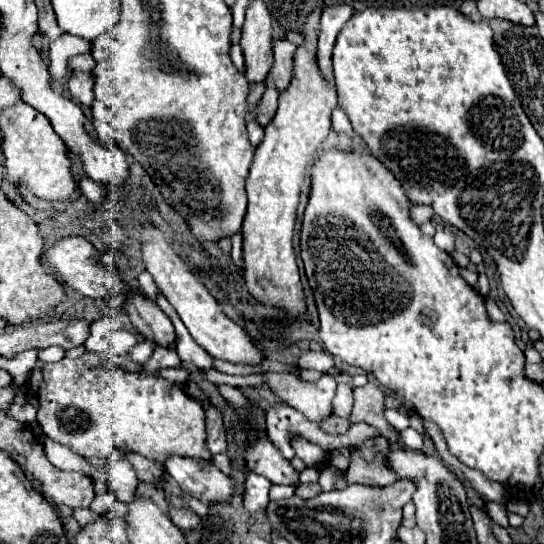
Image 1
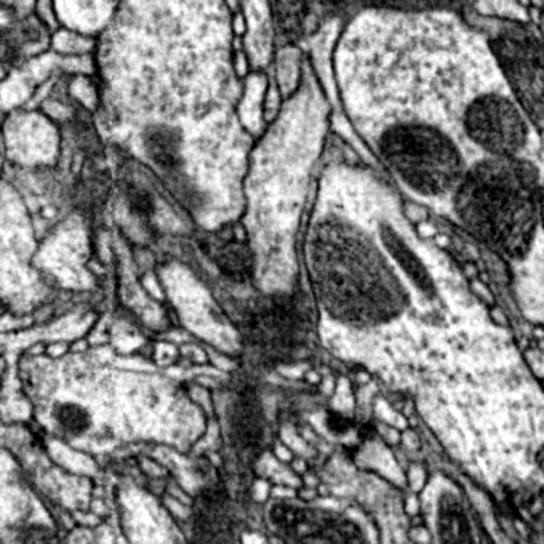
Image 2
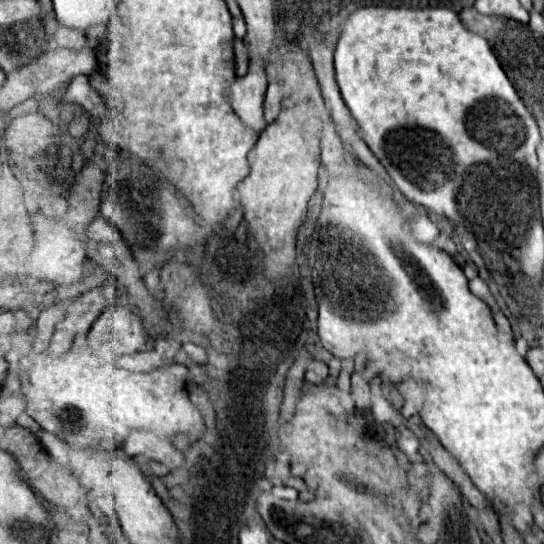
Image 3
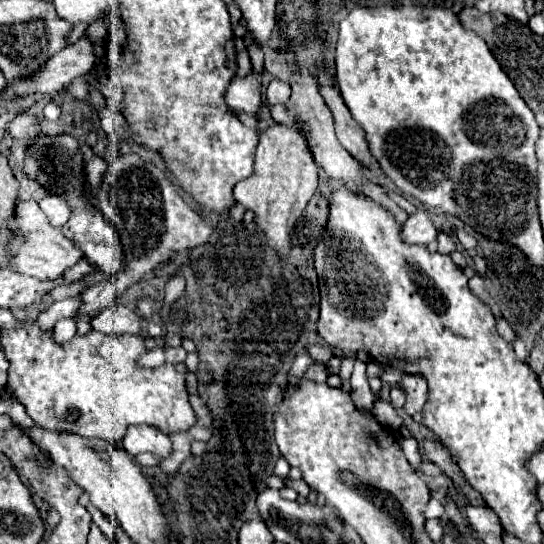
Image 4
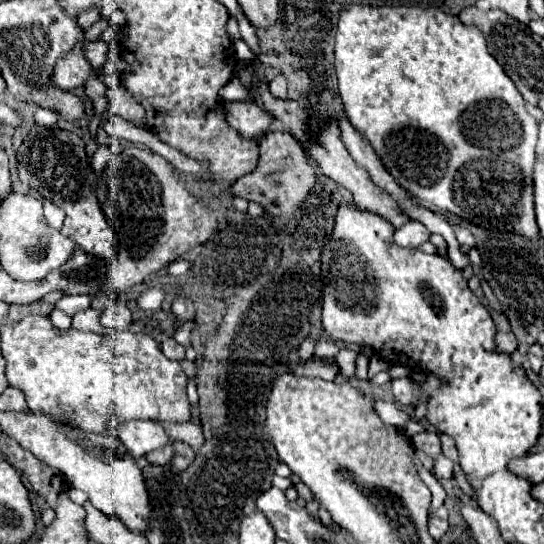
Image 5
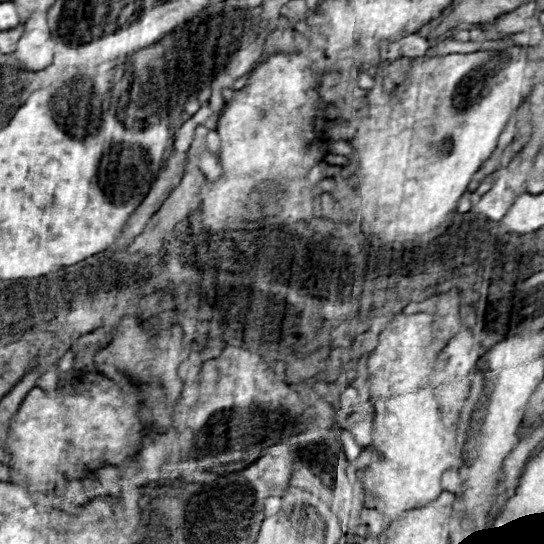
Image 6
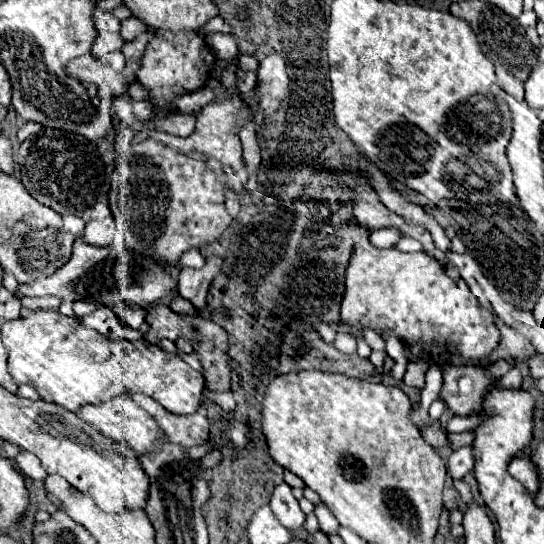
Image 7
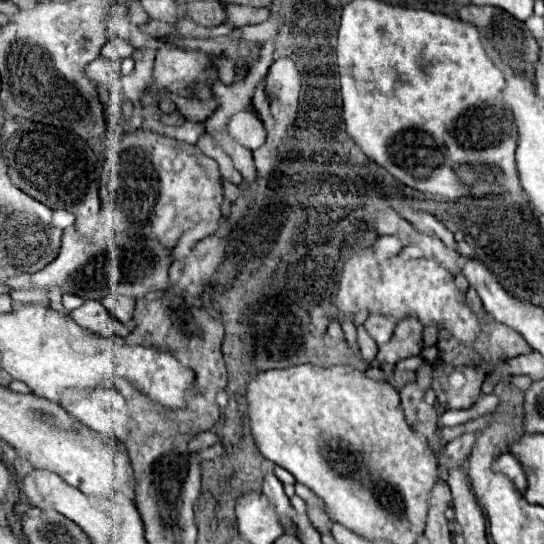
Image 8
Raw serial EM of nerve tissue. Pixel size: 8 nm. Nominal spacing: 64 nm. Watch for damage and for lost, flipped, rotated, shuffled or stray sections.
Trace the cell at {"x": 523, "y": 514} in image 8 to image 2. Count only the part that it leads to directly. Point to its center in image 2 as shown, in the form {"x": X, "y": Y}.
{"x": 397, "y": 305}

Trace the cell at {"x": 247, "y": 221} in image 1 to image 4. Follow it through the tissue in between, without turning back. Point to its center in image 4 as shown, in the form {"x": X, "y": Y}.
{"x": 285, "y": 176}

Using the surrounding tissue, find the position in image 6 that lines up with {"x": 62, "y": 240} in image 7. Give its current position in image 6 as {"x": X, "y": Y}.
{"x": 290, "y": 504}

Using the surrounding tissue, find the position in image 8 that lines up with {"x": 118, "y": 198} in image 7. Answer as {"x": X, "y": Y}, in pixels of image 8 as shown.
{"x": 108, "y": 193}

